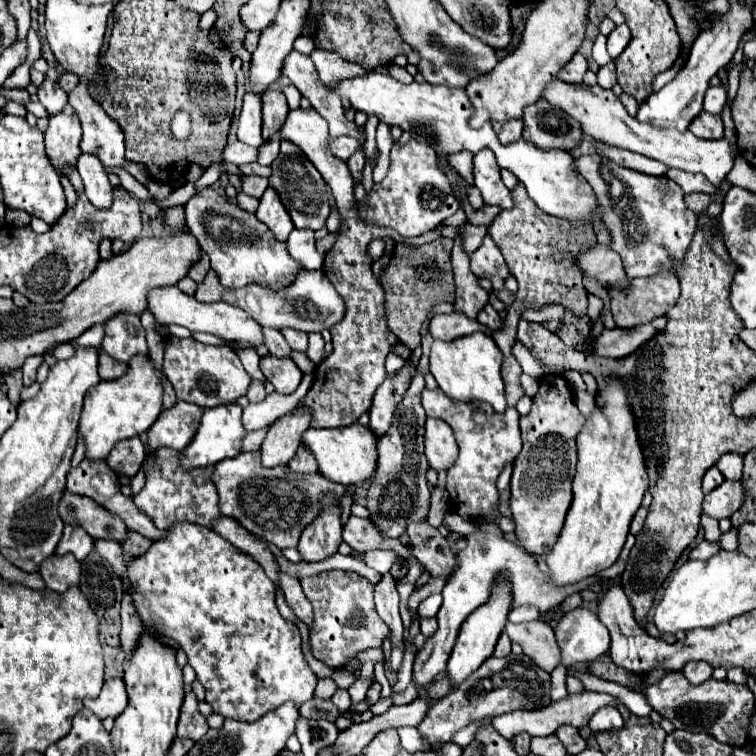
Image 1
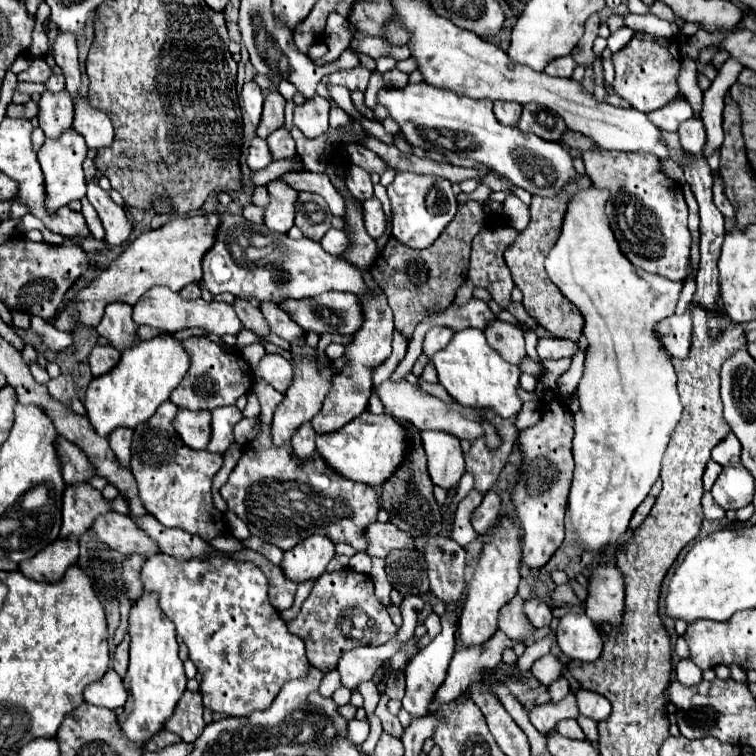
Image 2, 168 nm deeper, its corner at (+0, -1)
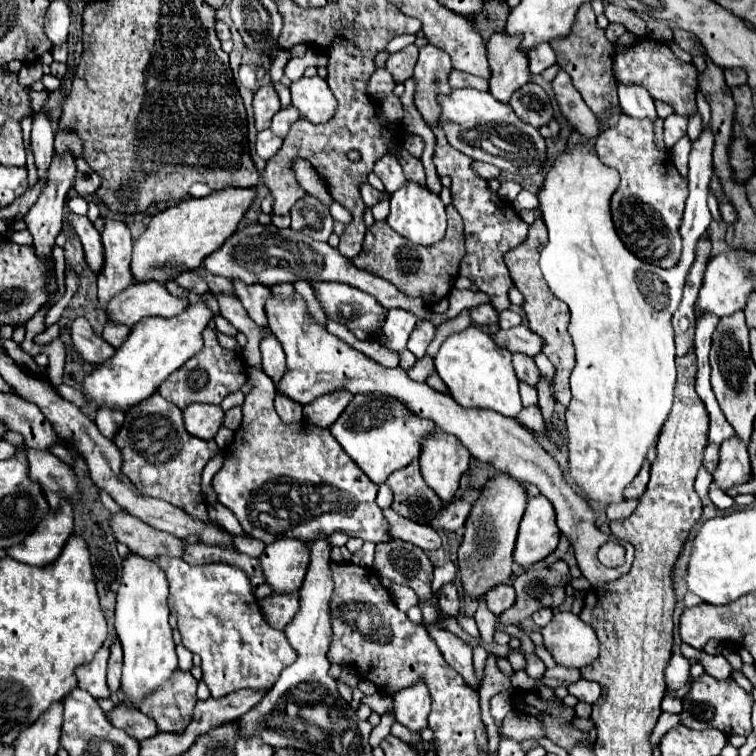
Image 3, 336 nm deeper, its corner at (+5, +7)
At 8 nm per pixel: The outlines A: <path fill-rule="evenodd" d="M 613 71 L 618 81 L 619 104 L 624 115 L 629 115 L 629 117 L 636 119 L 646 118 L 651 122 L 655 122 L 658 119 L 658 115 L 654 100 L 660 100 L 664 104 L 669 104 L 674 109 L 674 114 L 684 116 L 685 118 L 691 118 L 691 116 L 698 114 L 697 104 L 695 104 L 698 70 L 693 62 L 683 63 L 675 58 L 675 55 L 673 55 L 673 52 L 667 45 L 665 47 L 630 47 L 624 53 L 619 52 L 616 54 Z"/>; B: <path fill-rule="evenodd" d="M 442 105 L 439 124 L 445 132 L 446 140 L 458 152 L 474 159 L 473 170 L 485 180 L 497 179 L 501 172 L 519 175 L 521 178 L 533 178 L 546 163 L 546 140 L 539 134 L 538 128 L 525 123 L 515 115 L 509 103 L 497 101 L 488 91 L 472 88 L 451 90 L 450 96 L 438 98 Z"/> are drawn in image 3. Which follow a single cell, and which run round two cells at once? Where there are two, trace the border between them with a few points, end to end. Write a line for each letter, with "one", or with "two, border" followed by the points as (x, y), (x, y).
A: two, border (618, 84), (636, 83), (641, 85), (653, 100)
B: two, border (474, 160), (489, 162), (501, 171)

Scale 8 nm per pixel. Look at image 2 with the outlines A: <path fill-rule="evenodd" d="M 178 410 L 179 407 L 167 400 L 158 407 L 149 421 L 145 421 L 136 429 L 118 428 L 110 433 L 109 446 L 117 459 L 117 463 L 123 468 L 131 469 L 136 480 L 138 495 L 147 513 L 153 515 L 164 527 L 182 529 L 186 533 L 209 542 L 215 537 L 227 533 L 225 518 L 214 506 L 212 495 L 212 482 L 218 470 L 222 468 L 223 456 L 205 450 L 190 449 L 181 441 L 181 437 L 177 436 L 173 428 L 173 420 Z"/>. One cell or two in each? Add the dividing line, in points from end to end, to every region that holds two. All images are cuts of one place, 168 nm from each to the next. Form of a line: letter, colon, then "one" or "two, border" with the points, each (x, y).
A: two, border (133, 430), (131, 449), (131, 468)

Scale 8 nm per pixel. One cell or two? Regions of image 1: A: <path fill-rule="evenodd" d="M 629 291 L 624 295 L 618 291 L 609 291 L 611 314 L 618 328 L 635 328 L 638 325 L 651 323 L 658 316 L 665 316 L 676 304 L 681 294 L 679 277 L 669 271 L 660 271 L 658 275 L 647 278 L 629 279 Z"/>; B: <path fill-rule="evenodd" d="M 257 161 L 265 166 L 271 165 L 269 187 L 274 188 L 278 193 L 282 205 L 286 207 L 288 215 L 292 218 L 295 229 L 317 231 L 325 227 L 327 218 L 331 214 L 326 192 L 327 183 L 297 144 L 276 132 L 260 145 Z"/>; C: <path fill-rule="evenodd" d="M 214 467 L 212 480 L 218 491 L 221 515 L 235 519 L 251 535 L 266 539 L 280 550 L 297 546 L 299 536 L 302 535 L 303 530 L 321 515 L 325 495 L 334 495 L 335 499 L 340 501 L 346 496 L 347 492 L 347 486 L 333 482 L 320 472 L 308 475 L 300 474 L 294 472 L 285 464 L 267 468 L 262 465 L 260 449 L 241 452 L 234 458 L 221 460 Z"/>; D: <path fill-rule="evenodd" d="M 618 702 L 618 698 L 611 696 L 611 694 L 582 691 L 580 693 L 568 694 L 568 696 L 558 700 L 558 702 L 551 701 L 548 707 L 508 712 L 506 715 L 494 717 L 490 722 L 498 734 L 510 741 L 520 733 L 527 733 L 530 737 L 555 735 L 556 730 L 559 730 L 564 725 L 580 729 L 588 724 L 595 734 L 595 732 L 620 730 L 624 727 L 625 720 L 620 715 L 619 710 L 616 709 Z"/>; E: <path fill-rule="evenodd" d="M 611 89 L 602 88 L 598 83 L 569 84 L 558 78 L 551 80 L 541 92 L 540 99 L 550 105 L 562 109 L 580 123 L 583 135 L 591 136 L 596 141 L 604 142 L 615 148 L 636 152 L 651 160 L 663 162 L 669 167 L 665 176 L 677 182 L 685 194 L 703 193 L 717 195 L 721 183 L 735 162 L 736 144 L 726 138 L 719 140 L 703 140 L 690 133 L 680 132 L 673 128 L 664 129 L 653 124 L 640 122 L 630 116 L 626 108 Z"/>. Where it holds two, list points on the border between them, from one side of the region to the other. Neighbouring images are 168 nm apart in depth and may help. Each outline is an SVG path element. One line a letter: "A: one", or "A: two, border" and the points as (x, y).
A: one
B: two, border (281, 137), (279, 151), (271, 165)
C: one
D: two, border (615, 707), (613, 705), (600, 707), (589, 718), (588, 723)
E: two, border (669, 168), (676, 167), (686, 171), (702, 173), (719, 187)

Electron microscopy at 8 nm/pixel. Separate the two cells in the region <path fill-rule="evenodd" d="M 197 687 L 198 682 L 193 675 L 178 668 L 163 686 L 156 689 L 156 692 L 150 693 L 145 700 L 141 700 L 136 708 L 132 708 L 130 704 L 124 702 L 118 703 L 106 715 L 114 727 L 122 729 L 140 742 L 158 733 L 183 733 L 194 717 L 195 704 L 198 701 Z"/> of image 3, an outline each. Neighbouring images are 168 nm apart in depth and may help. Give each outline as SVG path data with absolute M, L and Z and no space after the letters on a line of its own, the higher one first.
M178 668L163 686L141 700L136 709L155 720L158 733L183 733L194 717L197 687L193 675Z
M118 703L118 705L109 713L106 713L109 722L114 727L122 729L125 733L131 735L137 741L143 741L148 737L158 734L155 720L144 715L136 708L132 708L130 704Z

